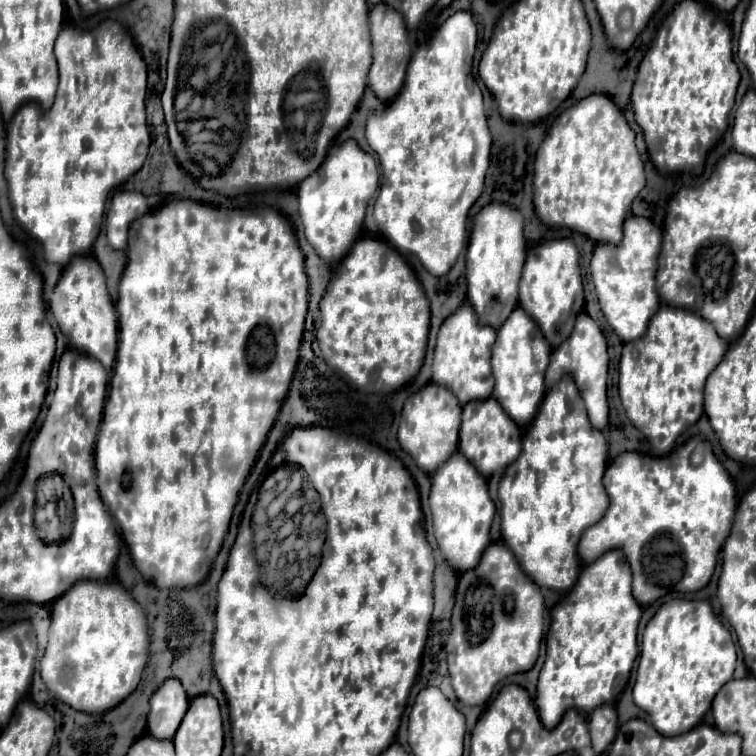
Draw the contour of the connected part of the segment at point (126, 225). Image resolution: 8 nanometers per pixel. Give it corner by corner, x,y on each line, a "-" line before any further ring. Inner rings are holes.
140,191
116,193
106,219
106,235
110,247
116,251
124,251
128,247
130,223
148,211
150,207

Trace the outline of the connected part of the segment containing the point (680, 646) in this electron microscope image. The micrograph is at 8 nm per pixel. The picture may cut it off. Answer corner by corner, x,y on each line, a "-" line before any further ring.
680,601
664,603
660,611
650,619
642,635
642,655
634,685
634,703
648,713
650,723
662,735
674,737
694,729
702,723
706,711
712,707
714,695
732,679
736,665
736,647
730,631
716,619
712,607
706,601

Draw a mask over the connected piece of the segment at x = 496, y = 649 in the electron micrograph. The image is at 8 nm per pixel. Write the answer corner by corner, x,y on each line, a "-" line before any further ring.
492,543
476,569
470,569
460,575
458,591
456,591
456,605
452,613
452,631
446,643
446,661
448,661
448,673
452,679
454,693
460,703
464,705
484,705
494,687
516,673
530,671
538,659
540,653
540,641
544,633
544,599
540,595
540,589
534,581
530,581
520,565
516,563
510,549
506,549
500,543

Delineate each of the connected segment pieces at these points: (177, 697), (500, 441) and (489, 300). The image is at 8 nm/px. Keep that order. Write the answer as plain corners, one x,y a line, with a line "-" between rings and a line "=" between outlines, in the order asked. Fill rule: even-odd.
168,679
150,699
148,733
156,739
172,739
184,713
188,711
190,699
178,679
=
490,397
486,401
472,401
462,409
462,427
460,427
460,453
480,469
484,477
502,473
516,457
520,455
522,429
504,413
500,403
=
492,203
476,215
466,253
466,279
468,303
476,311
482,325
498,329
518,305
518,281
526,257
526,241
522,229
524,223
520,211
508,205

